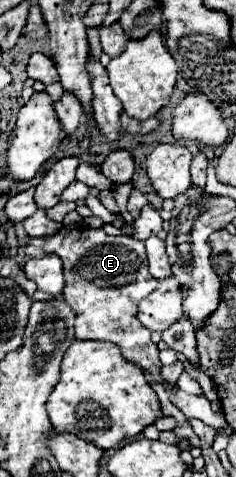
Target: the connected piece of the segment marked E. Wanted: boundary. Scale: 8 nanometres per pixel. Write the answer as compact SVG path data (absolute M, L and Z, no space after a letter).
M84 223L62 227L52 237L30 239L28 257L58 255L64 261L64 273L70 277L70 287L64 289L64 301L76 311L76 339L100 339L120 347L122 357L146 369L160 379L158 347L150 339L150 331L136 319L138 303L156 289L158 281L148 271L144 243L134 237L110 237L104 229L92 229Z

